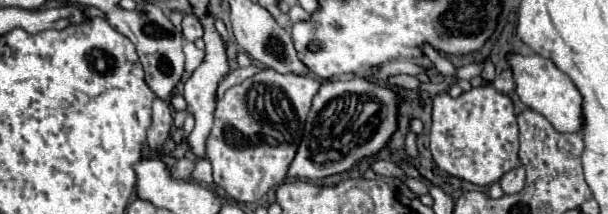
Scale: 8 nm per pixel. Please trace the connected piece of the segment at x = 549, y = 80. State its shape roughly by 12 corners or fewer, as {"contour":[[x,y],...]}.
{"contour":[[510,55],[516,93],[556,131],[580,133],[582,95],[540,55]]}

